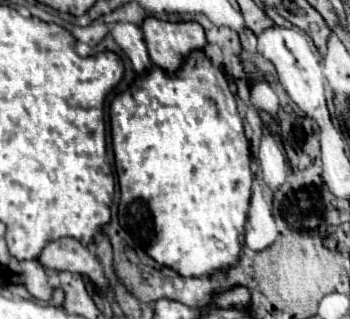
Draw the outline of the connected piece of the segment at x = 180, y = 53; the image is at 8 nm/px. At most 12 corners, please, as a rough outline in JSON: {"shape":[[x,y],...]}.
{"shape":[[149,17],[141,29],[153,65],[177,71],[207,45],[193,21]]}

